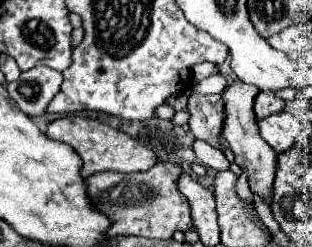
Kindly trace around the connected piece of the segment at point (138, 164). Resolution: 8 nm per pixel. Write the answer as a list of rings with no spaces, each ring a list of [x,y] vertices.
[[[70,115],[70,117],[60,117],[48,123],[48,131],[46,135],[54,141],[62,141],[68,143],[84,161],[80,175],[86,179],[94,173],[102,173],[102,171],[118,171],[118,173],[134,173],[134,171],[146,171],[152,165],[156,165],[156,155],[146,149],[144,145],[136,143],[134,139],[130,139],[126,133],[112,129],[108,125],[102,125],[94,119],[86,119],[86,117],[78,117],[78,115]]]

